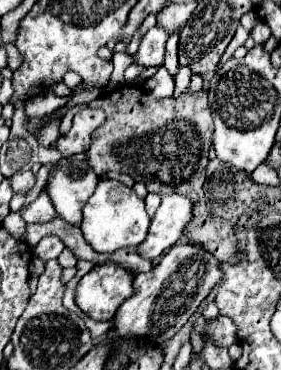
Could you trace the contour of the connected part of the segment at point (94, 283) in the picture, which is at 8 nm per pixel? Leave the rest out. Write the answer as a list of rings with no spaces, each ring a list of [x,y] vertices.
[[[116,262],[94,266],[76,286],[76,306],[90,318],[112,320],[118,306],[132,294],[132,274]]]

